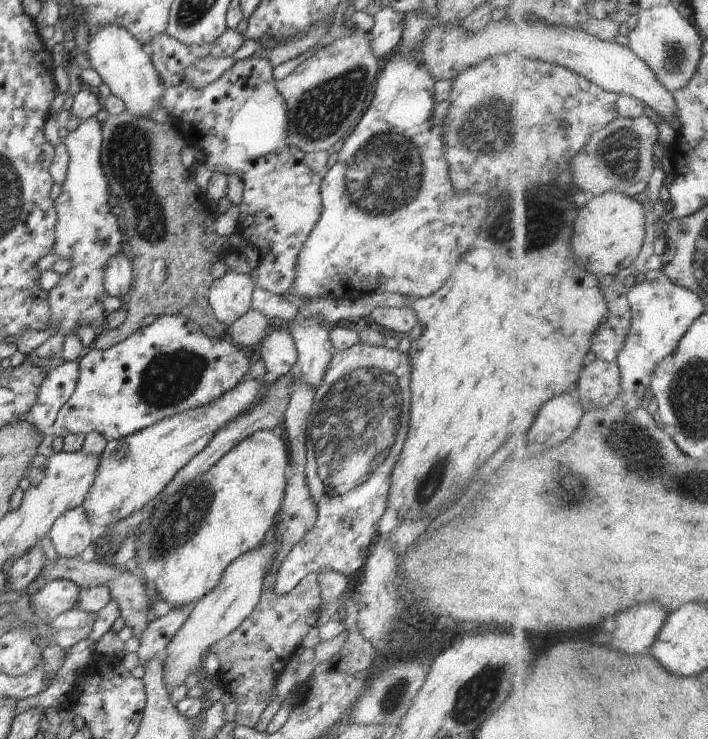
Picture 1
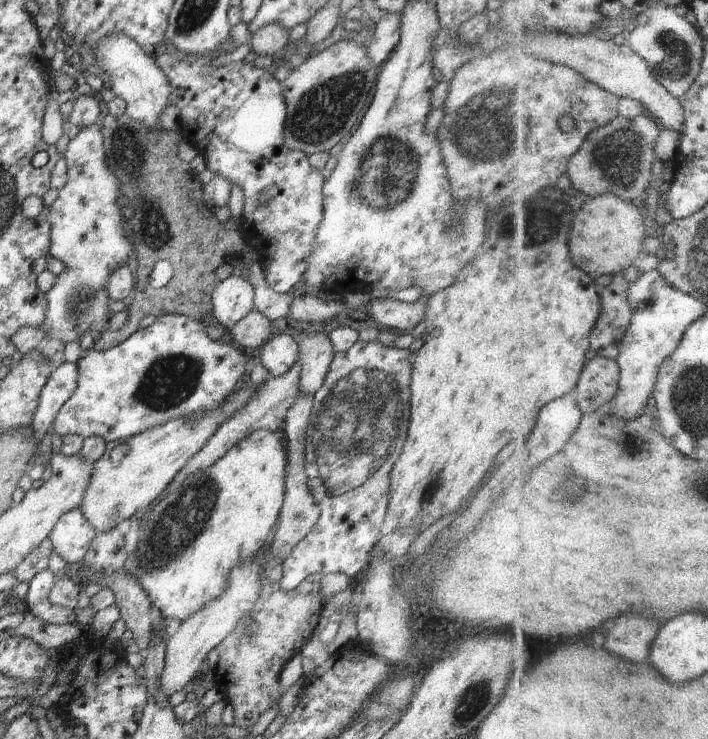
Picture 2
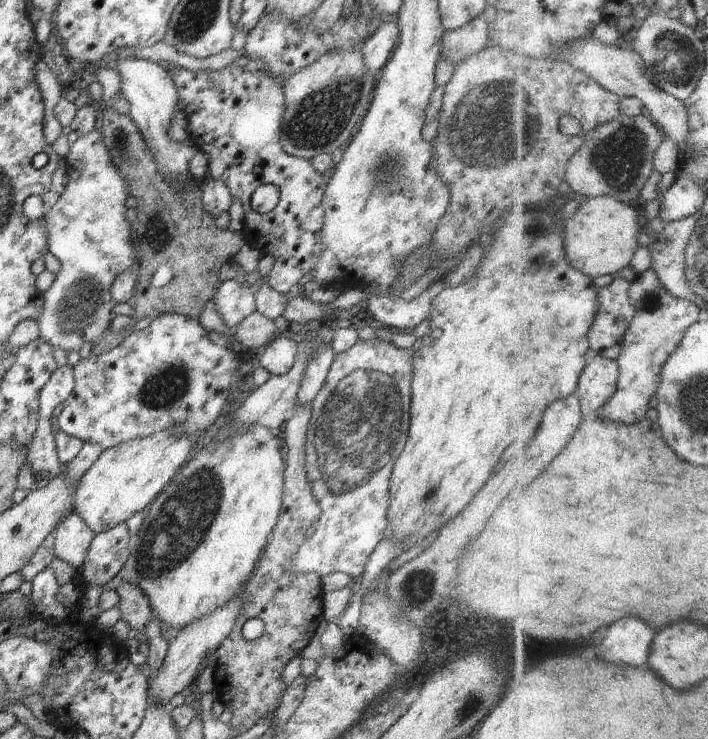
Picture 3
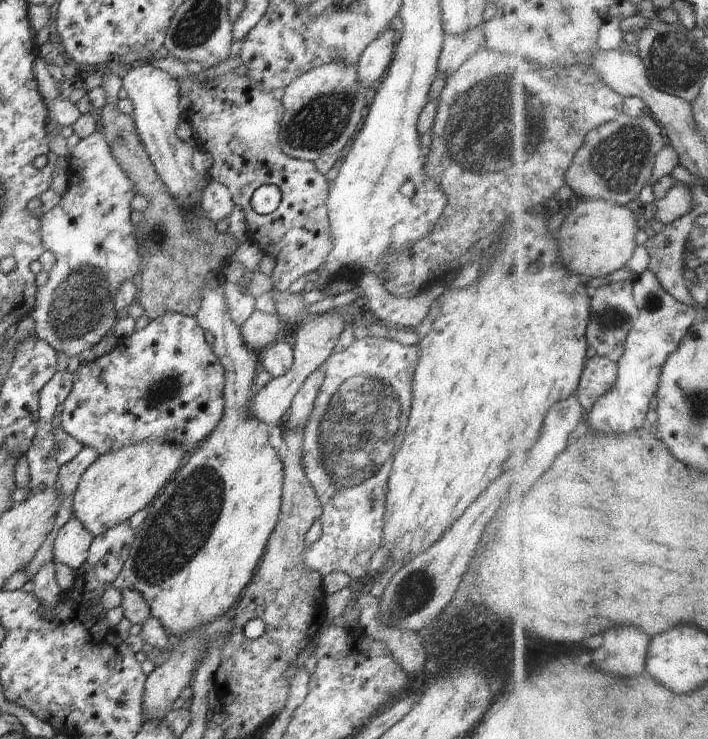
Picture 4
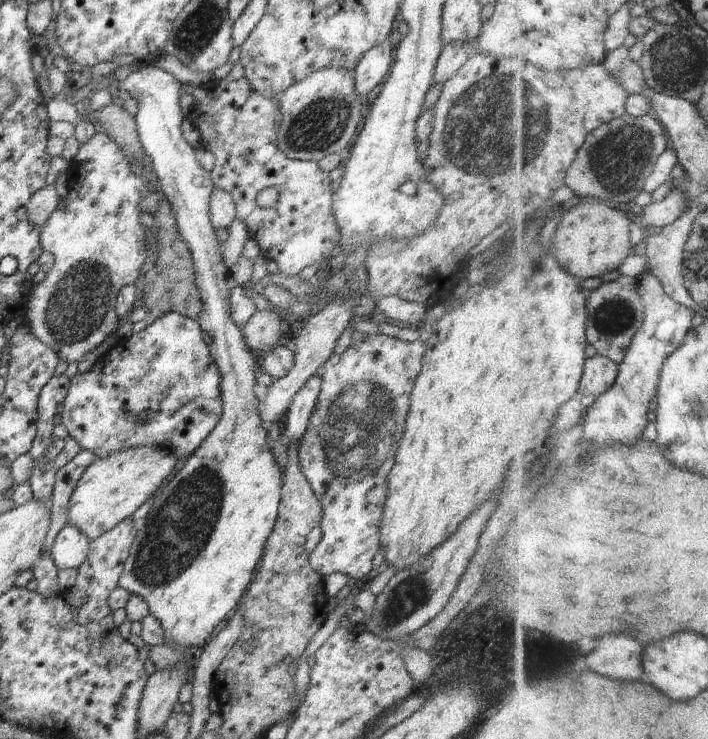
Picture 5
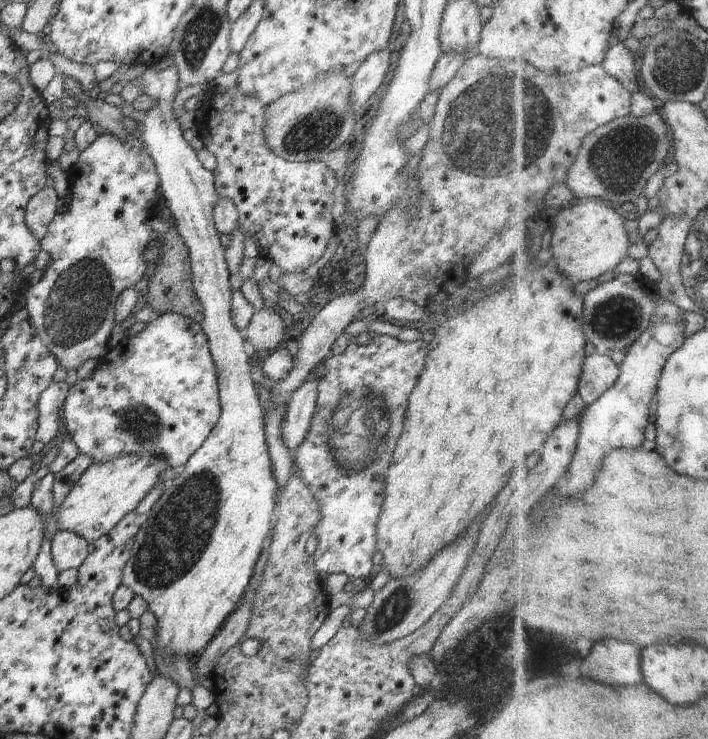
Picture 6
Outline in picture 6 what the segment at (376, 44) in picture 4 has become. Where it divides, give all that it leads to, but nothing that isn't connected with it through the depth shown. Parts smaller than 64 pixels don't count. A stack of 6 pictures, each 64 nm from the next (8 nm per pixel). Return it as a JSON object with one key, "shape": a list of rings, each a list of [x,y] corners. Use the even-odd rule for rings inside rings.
{"shape":[[[384,48],[380,52],[370,54],[358,72],[351,76],[350,104],[354,112],[360,112],[360,108],[376,94],[376,90],[383,85],[388,70],[390,70],[390,52],[388,48]]]}

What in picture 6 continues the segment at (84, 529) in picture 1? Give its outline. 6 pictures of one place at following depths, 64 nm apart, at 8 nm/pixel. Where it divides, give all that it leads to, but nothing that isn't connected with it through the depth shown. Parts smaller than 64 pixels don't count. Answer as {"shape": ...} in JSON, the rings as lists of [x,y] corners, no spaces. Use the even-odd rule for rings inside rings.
{"shape":[[[58,530],[52,539],[51,555],[57,571],[63,572],[79,566],[86,560],[89,542],[79,534]]]}

